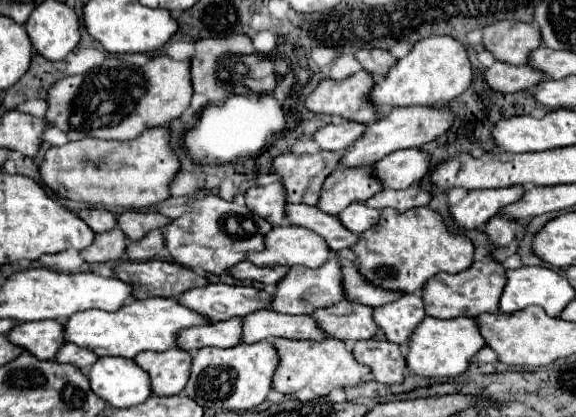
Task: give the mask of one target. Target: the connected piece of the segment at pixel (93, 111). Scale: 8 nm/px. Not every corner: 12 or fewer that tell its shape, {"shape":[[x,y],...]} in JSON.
{"shape":[[109,57],[55,81],[45,121],[69,141],[129,141],[179,119],[189,59]]}

